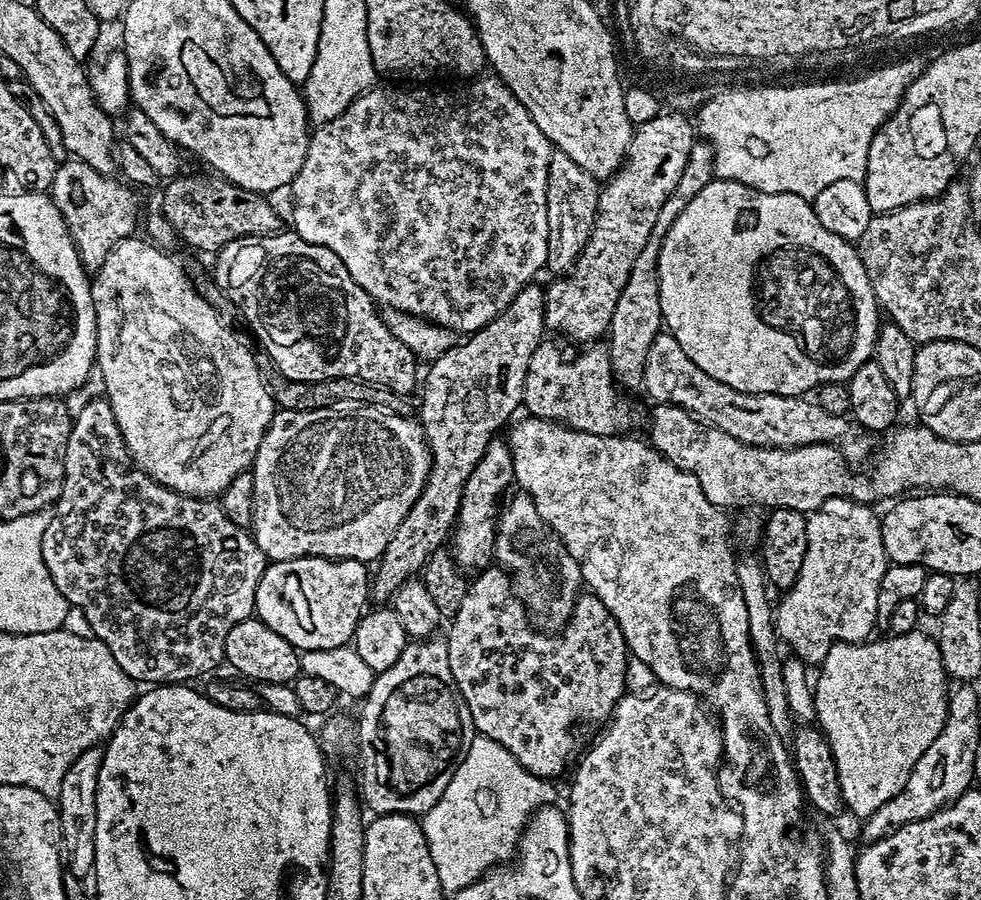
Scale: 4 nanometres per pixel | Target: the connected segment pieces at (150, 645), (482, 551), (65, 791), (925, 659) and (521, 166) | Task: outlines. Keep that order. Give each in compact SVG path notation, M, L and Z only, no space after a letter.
M101 398L101 399L99 399L99 400L92 400L92 401L91 401L91 402L90 402L90 406L86 406L86 407L85 407L85 409L83 409L83 410L82 410L82 411L80 411L80 413L78 413L78 414L77 414L77 416L76 416L76 417L75 417L75 418L74 418L74 419L73 419L73 421L72 421L72 429L71 429L71 430L70 430L70 438L69 438L69 439L68 439L68 441L67 441L67 442L66 442L66 458L65 458L65 459L64 459L64 481L63 481L63 482L62 482L62 494L61 494L61 495L60 495L60 496L59 496L59 498L58 498L58 499L57 499L57 500L56 500L56 502L55 502L55 505L54 505L54 507L53 507L53 508L52 508L52 509L51 509L51 513L52 513L52 517L51 517L51 518L50 518L50 522L49 522L49 523L48 523L48 525L47 525L47 526L46 526L46 534L42 534L42 558L43 558L43 559L44 559L44 561L45 561L45 562L46 562L46 570L50 570L50 578L54 578L54 586L58 586L58 590L62 590L62 594L63 594L63 595L64 595L64 597L65 597L65 598L67 598L67 599L68 599L68 603L69 603L69 605L71 605L71 607L73 607L73 608L80 608L80 609L81 609L81 610L82 610L82 611L83 611L83 612L85 612L85 614L86 614L86 619L88 619L88 621L89 621L89 622L90 622L90 630L91 630L91 631L92 631L92 636L93 636L93 637L95 637L95 639L97 639L97 640L100 640L100 641L102 641L102 642L103 642L103 643L104 643L104 645L105 645L105 646L106 646L106 650L110 650L110 654L114 654L114 658L115 658L115 659L116 659L116 660L117 660L117 661L118 661L118 666L122 666L122 670L123 670L123 671L124 671L124 672L125 672L125 673L126 673L126 674L130 674L130 678L131 678L131 679L132 679L132 680L134 680L134 681L136 681L136 683L137 683L137 685L140 685L140 686L159 686L159 685L162 685L162 684L188 684L188 683L189 683L189 682L196 682L196 681L192 681L192 680L196 680L196 679L198 679L198 678L199 678L199 676L204 676L204 675L205 675L205 676L204 676L204 677L207 677L207 676L208 676L208 675L209 675L209 674L212 674L212 673L208 673L208 674L207 674L207 672L212 672L212 671L214 671L214 670L215 670L215 668L216 668L216 667L218 667L218 666L219 666L219 664L221 664L221 665L223 665L223 664L224 664L224 663L225 663L225 659L224 659L224 651L225 651L225 650L226 650L226 634L230 634L230 630L234 630L234 626L238 626L238 622L242 622L242 621L243 621L243 620L250 620L250 619L253 619L253 616L254 616L254 613L255 613L255 611L256 611L256 591L257 591L257 590L258 590L258 582L259 582L259 581L260 581L260 579L261 579L261 578L262 578L262 574L263 574L263 573L264 573L264 570L265 570L265 567L266 567L266 557L264 557L264 555L263 555L263 554L262 554L262 550L261 550L261 549L260 549L260 548L259 548L259 547L258 547L258 545L257 545L257 544L256 544L256 542L255 542L255 540L253 540L253 538L252 538L252 533L251 533L251 531L248 531L248 530L245 530L245 529L243 529L243 528L239 528L239 527L238 527L238 526L234 526L234 522L230 522L230 518L226 518L226 514L225 514L225 513L224 513L224 511L223 511L223 510L222 510L222 506L221 506L221 505L220 505L220 503L219 503L219 502L217 502L217 501L216 501L216 500L215 500L215 499L212 499L212 498L205 498L205 497L202 497L202 496L183 496L183 495L182 495L182 494L178 494L178 493L177 493L177 492L175 492L175 491L174 491L174 490L170 490L170 489L169 489L169 488L167 488L167 487L166 487L166 486L162 486L162 485L161 485L161 484L159 484L159 483L158 483L158 482L154 482L154 478L150 478L150 477L149 477L149 476L147 476L147 474L146 474L146 473L144 473L144 471L142 471L142 469L141 469L141 468L139 468L139 467L138 467L138 466L137 466L137 464L136 464L136 463L135 463L135 462L134 462L134 461L133 461L133 460L132 460L132 455L131 455L131 454L129 454L129 452L128 452L128 447L127 447L127 446L126 446L126 442L125 442L125 441L124 441L124 439L123 439L123 438L122 438L122 430L121 430L121 429L120 429L120 427L119 427L119 426L118 426L118 422L117 422L117 421L116 421L116 419L115 419L115 418L114 418L114 410L113 410L113 409L112 409L112 407L111 407L111 406L110 406L110 402L109 402L109 401L108 401L108 400L107 400L107 399L106 399L106 398Z
M493 438L486 446L486 454L478 458L478 466L470 470L462 490L462 502L456 514L456 524L450 537L450 551L461 569L483 570L493 563L496 548L496 518L501 507L500 495L515 481L514 462L504 438Z
M96 745L83 751L71 763L62 778L62 787L56 797L59 814L61 843L64 851L66 870L78 879L84 880L94 870L94 834L97 833L97 786L98 771L101 770L103 749Z
M923 630L906 634L884 634L881 640L869 638L859 644L830 646L824 661L814 676L813 704L816 721L828 740L838 768L838 782L842 786L844 808L859 818L866 818L906 786L910 770L930 750L930 742L938 738L948 713L950 677L940 653L939 643Z
M481 74L467 82L460 82L457 88L440 88L435 92L432 86L408 86L412 88L379 88L373 86L361 94L346 110L330 122L319 125L308 137L306 162L293 178L291 227L306 242L326 246L334 250L350 270L350 278L370 294L377 305L394 312L409 312L421 316L444 328L451 328L457 334L471 334L486 326L522 290L537 279L540 268L548 262L548 223L546 222L546 190L548 189L548 167L553 146L542 130L530 118L528 108L495 74Z

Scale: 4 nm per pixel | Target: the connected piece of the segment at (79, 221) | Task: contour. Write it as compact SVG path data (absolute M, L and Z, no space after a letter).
M69 158L57 167L50 200L58 206L85 268L100 268L102 262L106 262L106 254L110 254L118 242L128 242L135 237L132 235L136 232L136 219L140 216L140 204L135 194L123 179L102 174L81 160Z

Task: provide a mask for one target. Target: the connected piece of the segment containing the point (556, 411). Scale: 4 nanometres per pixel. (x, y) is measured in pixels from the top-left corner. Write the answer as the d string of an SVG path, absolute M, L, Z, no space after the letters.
M545 338L534 350L530 357L530 366L526 370L524 383L524 403L527 415L537 416L539 420L553 420L556 424L564 424L586 434L599 436L618 436L631 433L631 428L636 424L636 412L627 400L625 393L614 383L612 367L608 361L608 350L603 343L592 342L587 345L585 352L577 356L567 356L552 338Z

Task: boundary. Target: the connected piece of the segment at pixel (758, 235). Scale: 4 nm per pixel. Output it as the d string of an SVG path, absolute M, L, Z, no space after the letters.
M713 178L707 188L690 198L686 210L682 210L680 217L674 218L670 230L664 235L658 254L658 278L664 328L678 338L678 346L690 354L690 362L702 366L710 378L718 378L718 382L726 382L726 386L734 386L734 390L739 392L804 396L807 388L808 391L815 390L818 385L831 380L848 381L858 366L862 366L865 360L873 359L876 351L875 338L882 323L882 312L874 306L870 278L864 276L857 249L851 243L842 242L840 237L832 236L830 230L816 220L816 213L798 196L770 196L742 182Z

